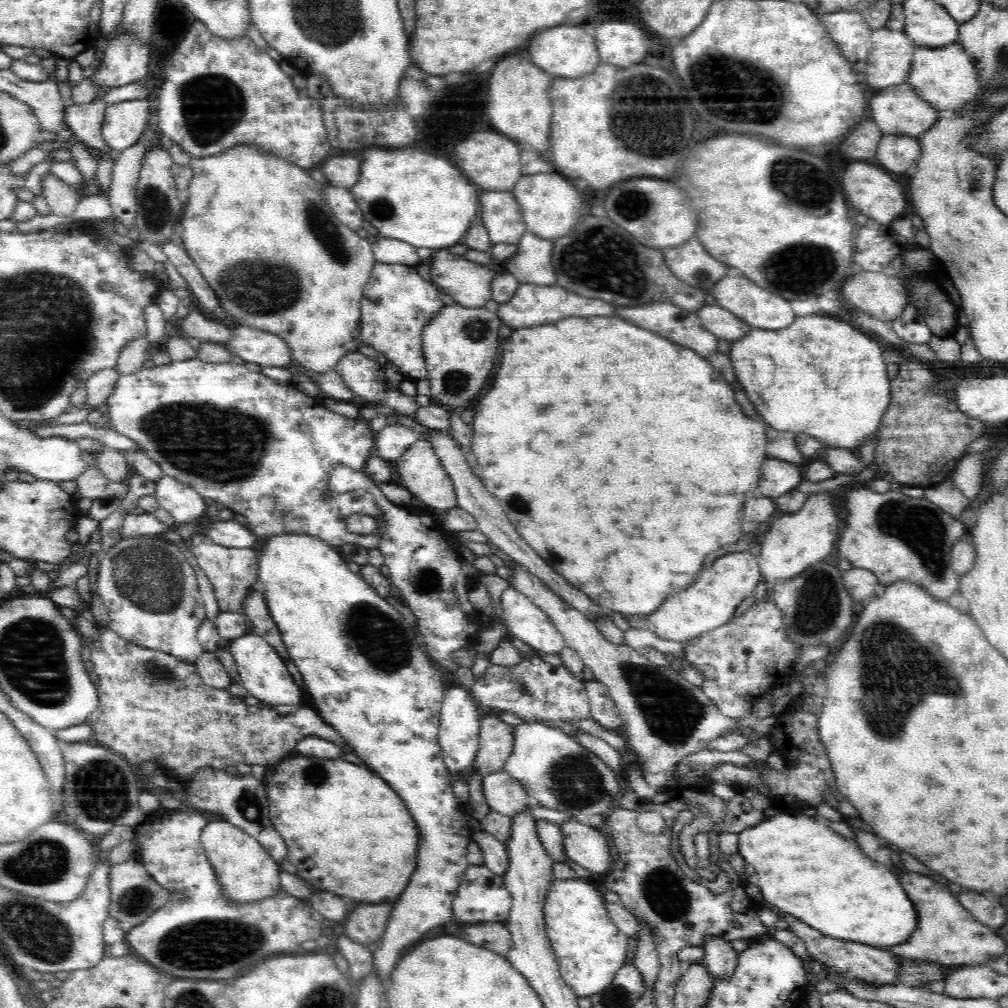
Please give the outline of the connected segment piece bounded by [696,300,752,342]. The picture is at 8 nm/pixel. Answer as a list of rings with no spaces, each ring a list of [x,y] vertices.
[[[712,300],[700,306],[696,314],[700,317],[706,330],[720,339],[726,339],[730,342],[740,340],[752,329],[747,322],[740,320],[732,312],[722,308]]]

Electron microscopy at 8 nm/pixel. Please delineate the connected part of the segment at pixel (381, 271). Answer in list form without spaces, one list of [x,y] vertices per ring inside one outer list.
[[[376,261],[364,287],[357,344],[368,344],[384,354],[407,378],[420,381],[428,376],[422,354],[422,330],[442,310],[446,299],[432,282],[424,280],[416,265],[384,264]]]

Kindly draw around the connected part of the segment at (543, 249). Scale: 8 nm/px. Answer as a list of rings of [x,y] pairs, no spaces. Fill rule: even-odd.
[[[527,231],[518,242],[518,252],[507,263],[508,272],[521,283],[535,285],[556,284],[556,272],[548,272],[548,258],[552,250],[552,239],[538,238]]]

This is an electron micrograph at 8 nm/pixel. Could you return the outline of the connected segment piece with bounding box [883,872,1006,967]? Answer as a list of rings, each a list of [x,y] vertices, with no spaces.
[[[908,872],[900,880],[916,909],[916,930],[906,943],[884,947],[884,951],[918,962],[930,961],[942,966],[957,964],[964,967],[985,965],[990,958],[1004,956],[1006,943],[996,930],[978,922],[942,884],[916,872]]]

